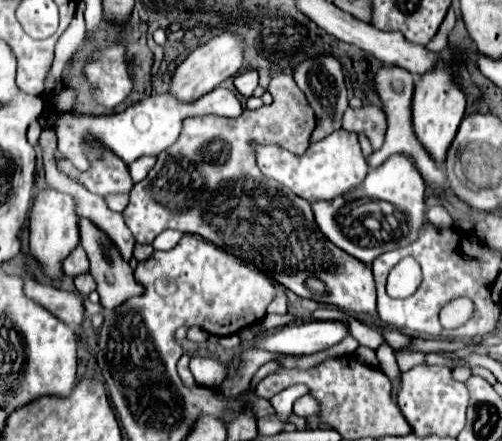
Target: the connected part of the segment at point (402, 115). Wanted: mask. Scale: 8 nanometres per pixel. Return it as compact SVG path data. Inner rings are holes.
M380 67L374 75L374 89L382 101L382 109L384 109L384 115L386 115L386 123L388 123L388 129L386 129L386 139L384 139L384 145L380 151L373 152L368 159L368 165L372 167L378 167L382 165L390 155L394 153L406 153L414 159L416 163L416 169L420 171L422 179L426 181L426 195L428 197L436 197L440 199L442 203L446 203L446 187L444 187L444 171L434 165L434 159L428 155L428 151L422 147L422 143L418 141L418 137L414 135L414 129L412 129L412 115L410 115L410 99L412 99L412 91L414 91L414 77L410 71L402 69L402 67Z

